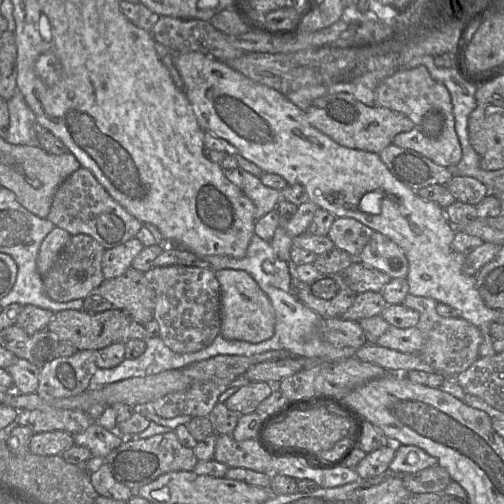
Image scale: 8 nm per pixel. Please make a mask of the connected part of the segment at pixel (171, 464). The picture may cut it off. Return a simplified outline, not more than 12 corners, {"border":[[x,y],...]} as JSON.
{"border":[[172,430],[125,438],[105,457],[131,489],[199,460]]}

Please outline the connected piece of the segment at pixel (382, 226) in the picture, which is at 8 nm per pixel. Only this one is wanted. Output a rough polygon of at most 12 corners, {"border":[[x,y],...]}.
{"border":[[175,54],[204,131],[390,238],[409,293],[457,310],[496,354],[445,209],[378,153],[339,145],[285,95]]}

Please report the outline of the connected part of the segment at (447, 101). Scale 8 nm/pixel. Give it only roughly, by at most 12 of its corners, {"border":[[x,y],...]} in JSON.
{"border":[[424,66],[382,80],[376,105],[414,124],[392,143],[454,168],[448,89]]}

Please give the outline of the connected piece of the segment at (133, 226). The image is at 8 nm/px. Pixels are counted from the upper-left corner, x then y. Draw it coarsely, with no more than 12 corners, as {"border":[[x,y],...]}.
{"border":[[82,166],[59,185],[47,218],[105,249],[143,222]]}

